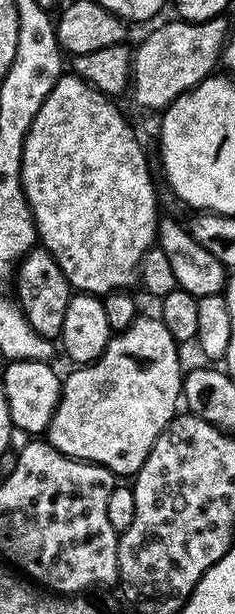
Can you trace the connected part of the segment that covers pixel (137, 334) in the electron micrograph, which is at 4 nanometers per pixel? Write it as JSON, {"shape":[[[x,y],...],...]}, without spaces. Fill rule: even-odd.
{"shape":[[[140,315],[124,332],[114,333],[97,361],[71,368],[67,377],[65,374],[62,394],[50,420],[49,448],[78,461],[103,465],[115,475],[137,475],[144,459],[148,459],[153,451],[156,439],[168,428],[180,409],[184,368],[178,358],[178,349],[179,342],[168,335],[168,327],[164,327],[162,320],[154,315]]]}

